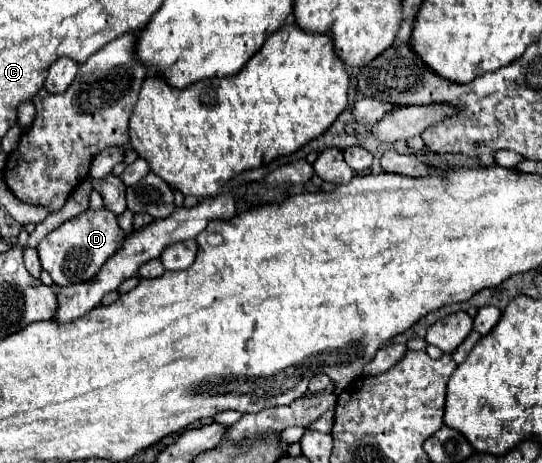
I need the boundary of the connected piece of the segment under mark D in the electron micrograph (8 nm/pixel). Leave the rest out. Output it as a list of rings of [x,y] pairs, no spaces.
[[[92,210],[78,214],[72,220],[66,220],[62,226],[52,230],[40,244],[38,244],[38,256],[42,268],[52,276],[52,280],[58,286],[70,286],[92,280],[98,270],[104,266],[104,262],[114,256],[126,240],[126,232],[118,226],[116,214],[110,210]]]

